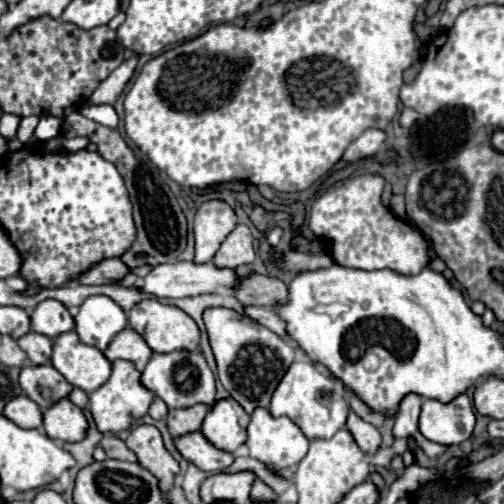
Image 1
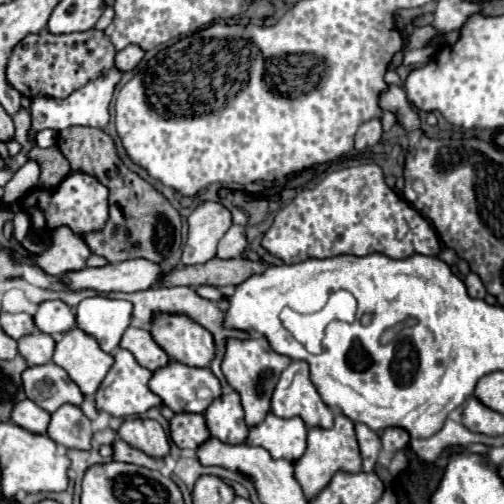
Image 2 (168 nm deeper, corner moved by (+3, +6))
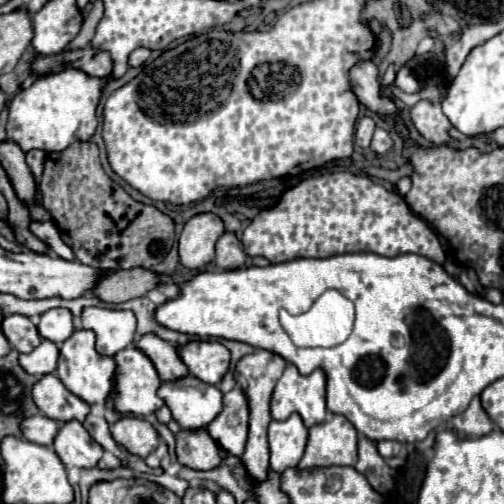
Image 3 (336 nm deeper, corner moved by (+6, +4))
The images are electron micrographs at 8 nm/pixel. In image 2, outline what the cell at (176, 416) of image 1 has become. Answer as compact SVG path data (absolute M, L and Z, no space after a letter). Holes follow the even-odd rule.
M175 414L171 420L171 440L179 448L197 450L203 442L209 440L209 430L201 414Z

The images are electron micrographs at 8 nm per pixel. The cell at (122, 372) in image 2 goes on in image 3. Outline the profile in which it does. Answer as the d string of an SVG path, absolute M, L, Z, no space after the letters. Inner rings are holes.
M128 346L124 350L120 350L116 356L116 372L114 372L114 386L112 386L112 408L118 414L130 414L130 416L146 416L150 412L156 412L164 402L162 398L158 398L156 390L162 384L162 380L158 378L158 372L154 368L154 364L150 362L148 356L144 356L138 348Z

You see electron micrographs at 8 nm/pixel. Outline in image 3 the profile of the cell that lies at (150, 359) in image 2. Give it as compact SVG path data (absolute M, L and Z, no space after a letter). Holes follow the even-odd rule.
M146 334L146 336L140 336L138 340L134 340L134 346L152 360L152 364L158 370L158 376L162 380L178 380L188 374L188 368L178 358L176 348L172 344L168 344L166 340L158 338L154 334Z

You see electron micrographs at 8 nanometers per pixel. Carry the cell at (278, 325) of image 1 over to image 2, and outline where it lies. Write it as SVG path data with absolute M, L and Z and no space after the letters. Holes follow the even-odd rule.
M197 286L195 292L201 296L201 298L207 298L207 300L213 300L213 302L221 302L225 292L221 288L215 288L215 286Z

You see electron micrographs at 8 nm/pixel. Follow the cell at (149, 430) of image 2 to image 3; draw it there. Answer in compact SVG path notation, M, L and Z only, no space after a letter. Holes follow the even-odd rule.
M124 416L112 426L114 440L128 452L146 458L160 444L160 436L154 426L136 416Z

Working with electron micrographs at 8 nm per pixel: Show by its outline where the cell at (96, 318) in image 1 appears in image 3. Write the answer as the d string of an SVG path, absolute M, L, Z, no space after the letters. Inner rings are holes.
M84 308L82 328L96 334L96 350L104 356L114 356L132 344L136 336L136 318L130 310Z

